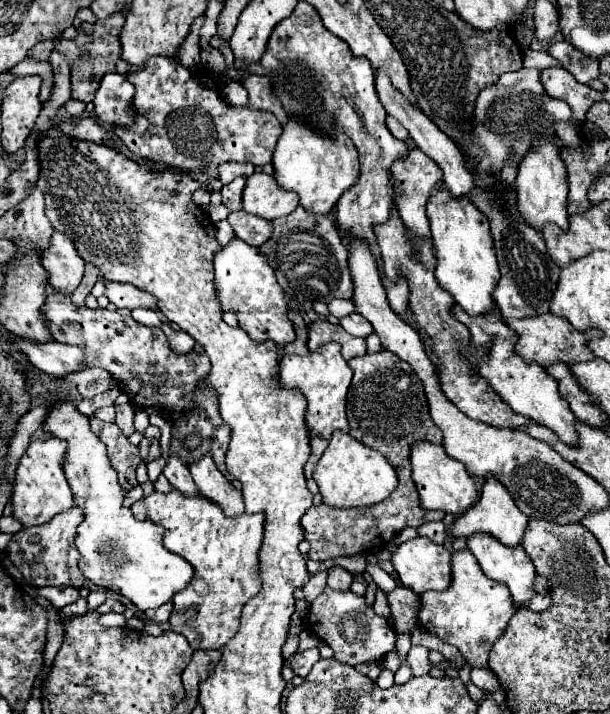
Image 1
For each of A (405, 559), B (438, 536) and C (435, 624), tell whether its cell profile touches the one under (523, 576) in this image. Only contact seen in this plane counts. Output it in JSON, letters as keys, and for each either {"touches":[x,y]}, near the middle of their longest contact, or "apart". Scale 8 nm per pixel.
{"A":"apart","B":"apart","C":{"touches":[491,578]}}

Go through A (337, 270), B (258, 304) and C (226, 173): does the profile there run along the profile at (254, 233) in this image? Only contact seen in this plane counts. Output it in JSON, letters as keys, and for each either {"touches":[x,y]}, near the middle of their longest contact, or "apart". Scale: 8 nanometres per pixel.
{"A":{"touches":[269,236]},"B":{"touches":[247,242]},"C":"apart"}

